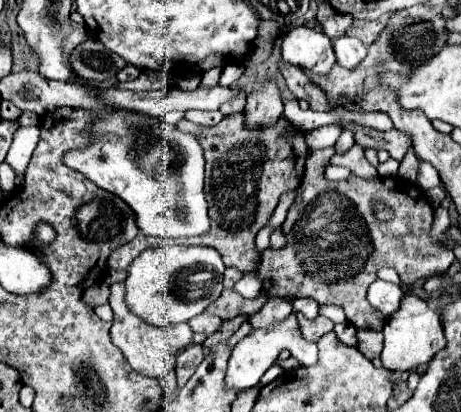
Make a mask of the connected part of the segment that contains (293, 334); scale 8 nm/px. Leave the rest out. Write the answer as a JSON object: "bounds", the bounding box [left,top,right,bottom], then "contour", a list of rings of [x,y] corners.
{"bounds":[225,314,317,392],"contour":[[[291,314],[279,326],[275,326],[271,330],[253,330],[243,340],[237,342],[237,346],[233,348],[231,358],[229,358],[229,366],[227,366],[227,374],[225,374],[225,388],[241,392],[241,390],[257,386],[261,376],[265,374],[265,370],[269,366],[273,366],[273,362],[277,360],[281,350],[289,350],[293,354],[293,358],[303,366],[309,366],[309,364],[317,362],[317,346],[313,342],[307,342],[301,336],[297,318]]]}

